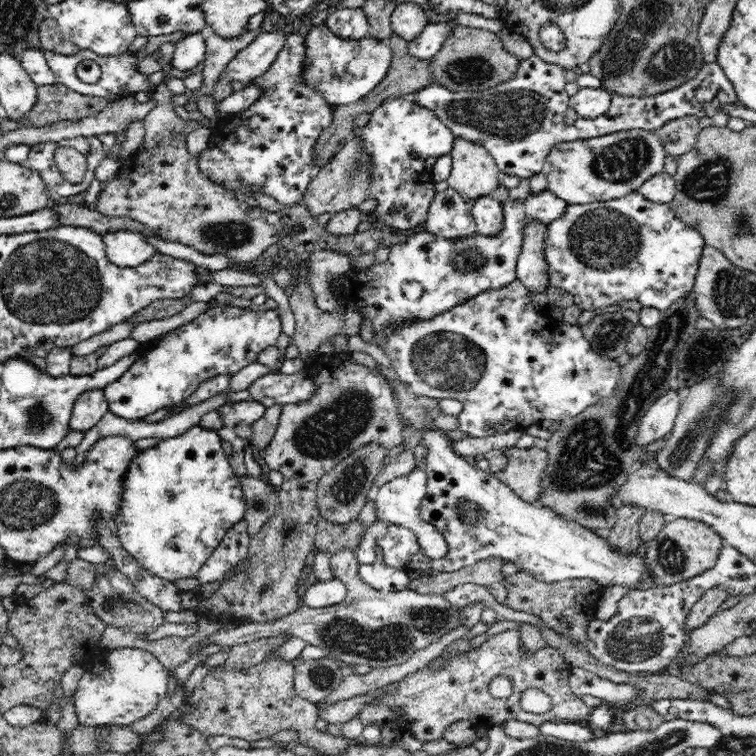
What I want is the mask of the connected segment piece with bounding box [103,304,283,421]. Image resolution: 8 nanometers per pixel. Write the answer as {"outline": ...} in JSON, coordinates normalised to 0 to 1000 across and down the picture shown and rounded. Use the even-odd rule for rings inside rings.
{"outline":[[[296,402],[278,403],[262,421],[216,442],[208,454],[185,454],[180,479],[156,503],[136,513],[144,552],[184,556],[214,540],[245,530],[267,505],[286,496],[312,495],[339,479],[347,463],[366,455],[373,426],[365,411],[341,407],[339,413]]]}

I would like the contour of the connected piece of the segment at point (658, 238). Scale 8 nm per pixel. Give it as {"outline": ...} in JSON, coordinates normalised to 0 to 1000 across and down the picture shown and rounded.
{"outline":[[[841,254],[828,257],[823,262],[807,263],[806,266],[779,267],[769,271],[750,271],[746,283],[724,296],[724,308],[721,310],[721,320],[718,328],[718,339],[724,347],[725,354],[725,378],[728,381],[743,381],[749,386],[757,389],[762,405],[769,411],[788,410],[788,407],[799,407],[807,402],[819,399],[831,399],[831,397],[844,397],[851,406],[865,406],[870,410],[881,410],[890,399],[910,394],[909,389],[917,384],[919,365],[923,357],[925,344],[933,324],[929,311],[918,300],[902,294],[889,274],[881,269],[868,269],[854,263],[852,258]]]}

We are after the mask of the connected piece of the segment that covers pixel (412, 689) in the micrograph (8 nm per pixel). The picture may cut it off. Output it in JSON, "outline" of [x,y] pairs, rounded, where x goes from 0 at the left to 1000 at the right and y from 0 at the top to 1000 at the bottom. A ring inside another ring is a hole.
{"outline":[[[685,833],[664,835],[646,843],[636,853],[602,868],[590,865],[589,876],[583,868],[579,869],[585,881],[577,878],[574,886],[558,884],[521,905],[513,905],[513,918],[495,923],[484,933],[511,933],[519,942],[533,937],[536,954],[532,966],[558,983],[586,976],[590,963],[606,952],[619,952],[627,963],[644,967],[677,951],[714,960],[720,955],[766,955],[778,950],[779,935],[757,915],[754,880],[735,856],[724,852],[713,862],[696,864],[689,856]],[[659,892],[671,894],[679,905],[677,918],[668,925],[656,925],[646,914],[648,899]],[[698,910],[712,910],[728,921],[729,938],[725,942],[708,946],[690,937],[688,918]]]}

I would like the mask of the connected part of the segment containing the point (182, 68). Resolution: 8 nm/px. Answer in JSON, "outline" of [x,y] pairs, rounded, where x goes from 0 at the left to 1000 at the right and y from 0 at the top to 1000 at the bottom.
{"outline":[[[266,42],[247,45],[230,60],[233,63],[225,85],[233,98],[243,101],[267,87],[274,65]]]}

